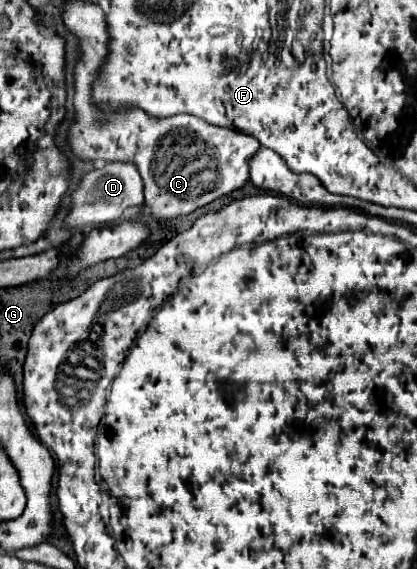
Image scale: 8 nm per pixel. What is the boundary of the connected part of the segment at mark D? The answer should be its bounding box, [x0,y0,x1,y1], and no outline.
[66,162,144,228]

